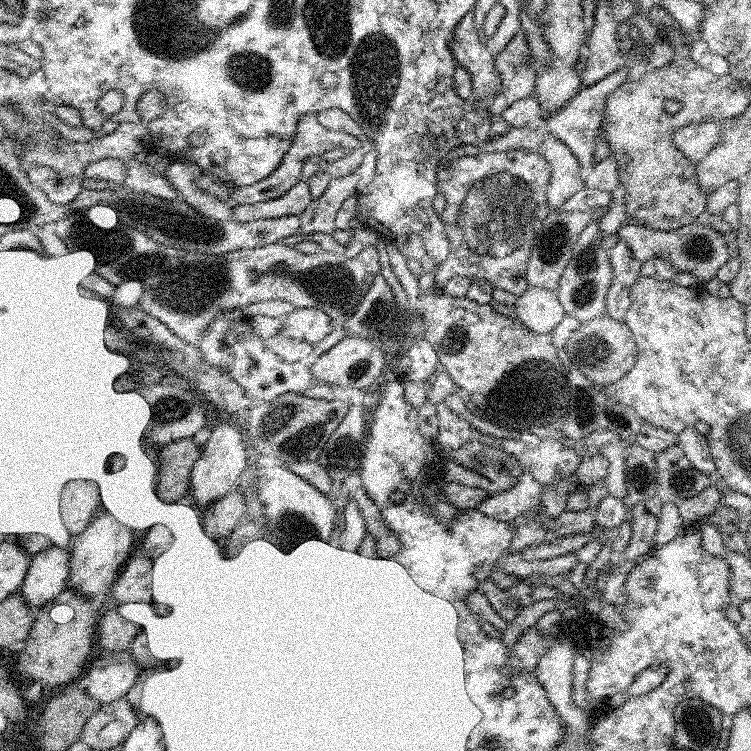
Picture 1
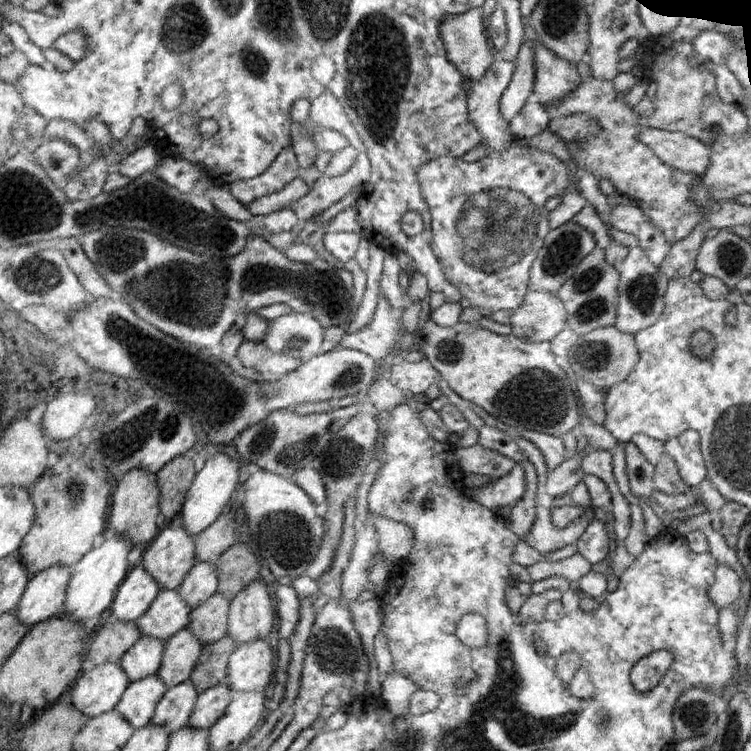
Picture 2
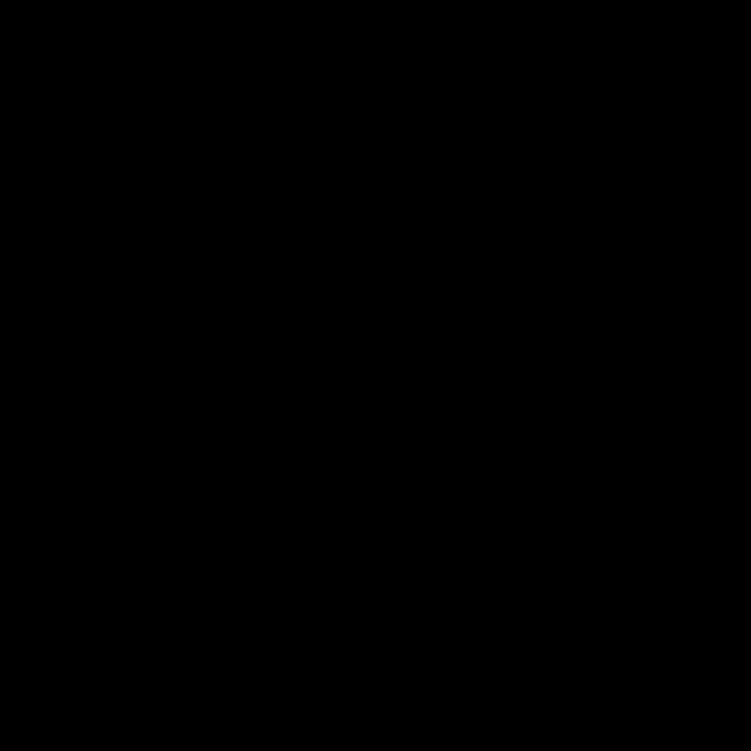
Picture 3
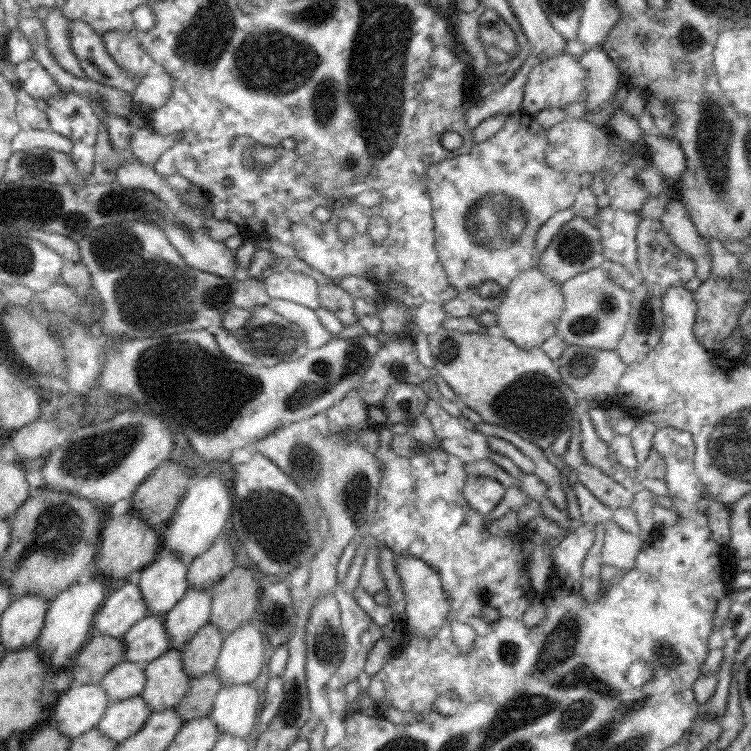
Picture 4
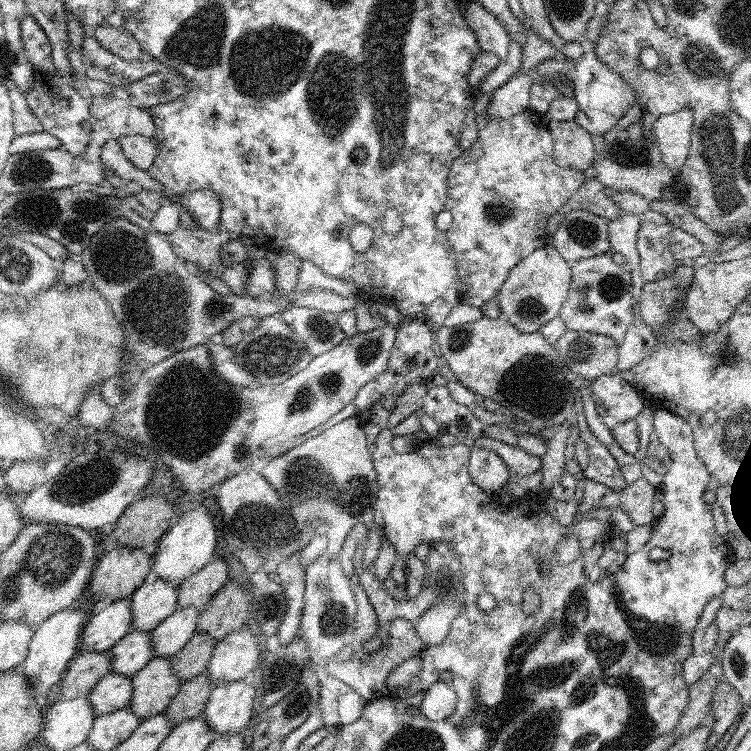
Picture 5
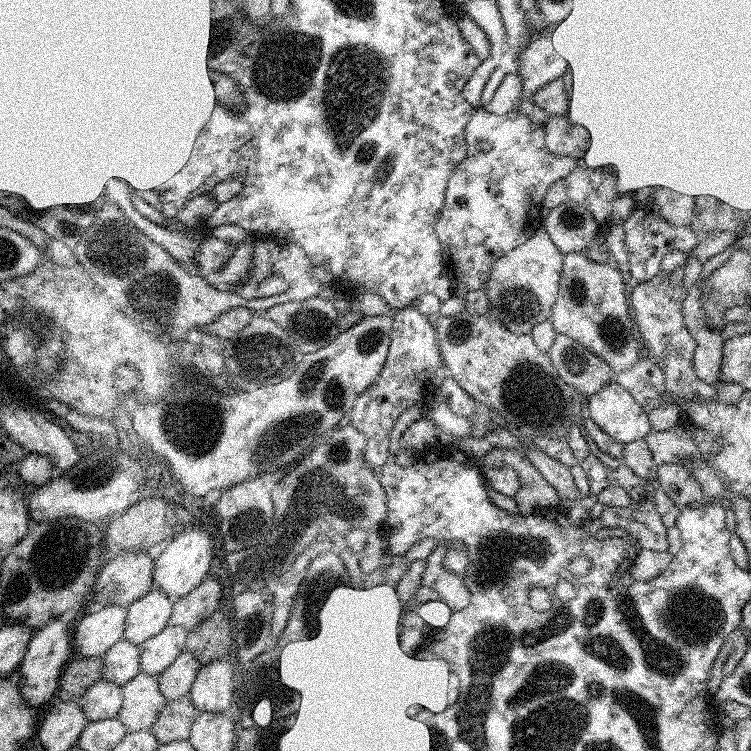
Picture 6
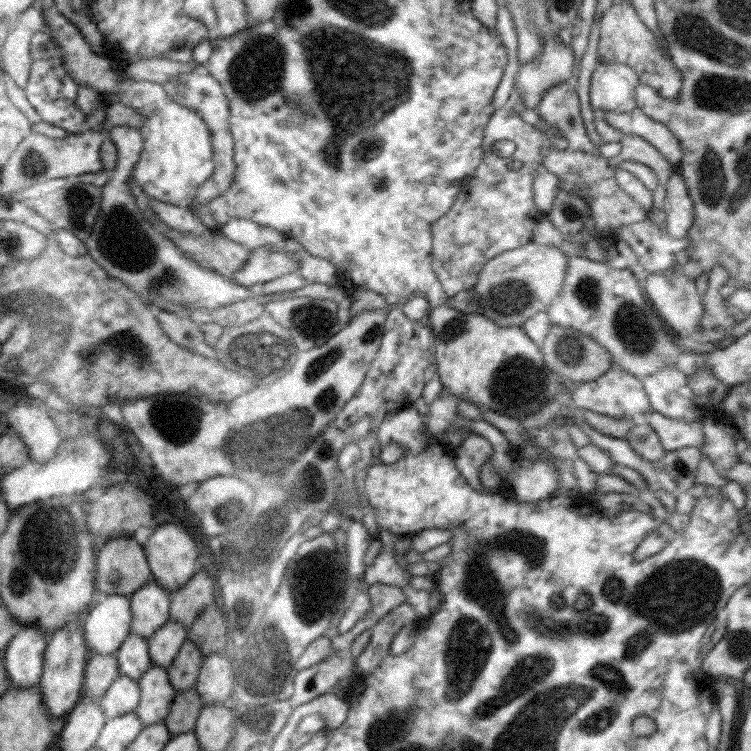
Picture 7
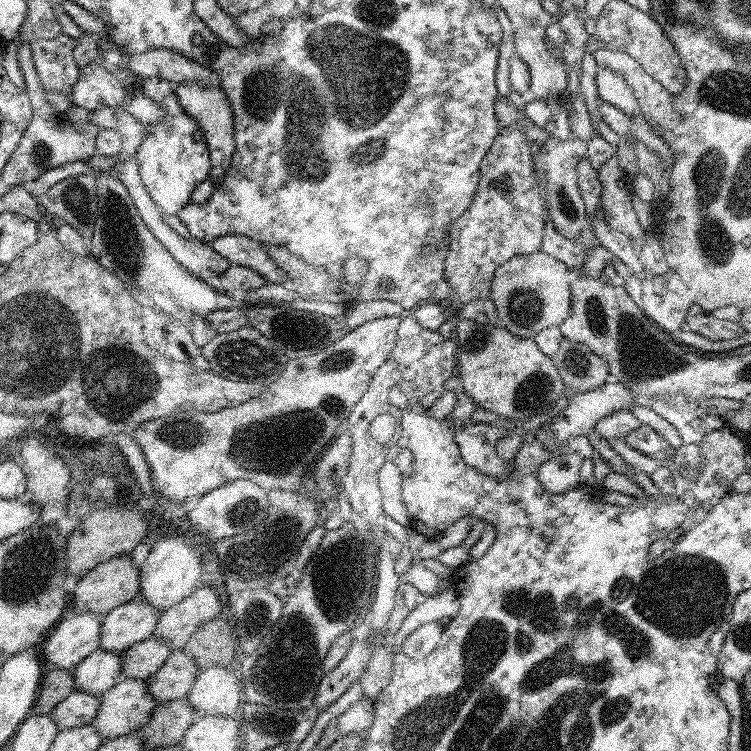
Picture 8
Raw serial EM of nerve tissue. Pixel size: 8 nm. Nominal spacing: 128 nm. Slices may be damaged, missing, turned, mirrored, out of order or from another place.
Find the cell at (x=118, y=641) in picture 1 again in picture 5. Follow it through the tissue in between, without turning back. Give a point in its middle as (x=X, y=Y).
(x=89, y=669)

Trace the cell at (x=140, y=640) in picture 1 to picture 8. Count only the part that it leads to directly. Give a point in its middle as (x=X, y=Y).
(x=81, y=709)

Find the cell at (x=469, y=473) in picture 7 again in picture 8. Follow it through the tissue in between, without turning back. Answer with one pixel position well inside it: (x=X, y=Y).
(x=511, y=380)

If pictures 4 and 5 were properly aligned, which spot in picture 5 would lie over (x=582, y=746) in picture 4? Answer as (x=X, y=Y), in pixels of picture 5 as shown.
(x=580, y=740)

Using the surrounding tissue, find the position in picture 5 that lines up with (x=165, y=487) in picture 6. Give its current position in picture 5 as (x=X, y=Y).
(x=152, y=494)

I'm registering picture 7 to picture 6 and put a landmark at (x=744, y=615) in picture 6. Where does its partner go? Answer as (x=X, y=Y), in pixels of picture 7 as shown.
(x=737, y=591)

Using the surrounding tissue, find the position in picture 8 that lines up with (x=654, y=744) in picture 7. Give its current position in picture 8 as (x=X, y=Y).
(x=661, y=745)

